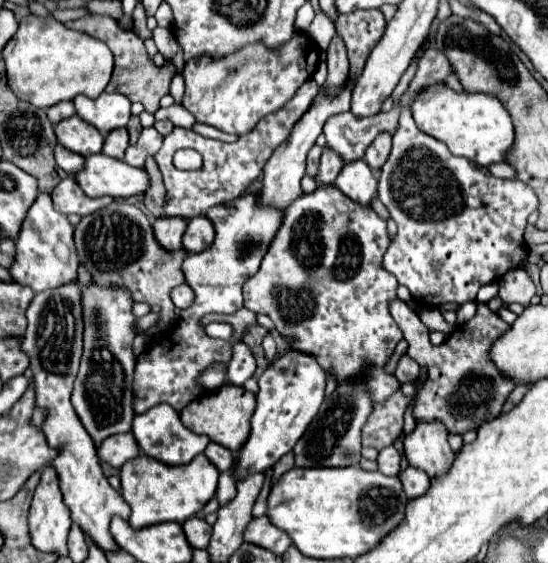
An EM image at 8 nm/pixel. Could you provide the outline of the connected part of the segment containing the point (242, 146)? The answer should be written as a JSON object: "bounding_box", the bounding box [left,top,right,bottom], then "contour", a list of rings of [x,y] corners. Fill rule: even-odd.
{"bounding_box":[154,79,318,219],"contour":[[[308,79],[298,89],[298,95],[294,95],[294,99],[290,99],[290,103],[286,103],[286,107],[282,107],[282,111],[274,111],[274,113],[266,115],[266,119],[258,121],[258,127],[254,127],[254,131],[248,131],[246,135],[238,137],[238,141],[234,141],[234,143],[206,139],[190,129],[178,129],[178,127],[170,135],[166,135],[162,149],[154,157],[162,171],[164,185],[166,185],[166,215],[182,215],[182,217],[192,219],[192,217],[204,215],[214,205],[220,205],[224,201],[232,201],[232,199],[240,197],[246,191],[246,187],[262,173],[262,167],[268,161],[268,157],[272,155],[272,151],[282,141],[288,139],[294,123],[310,107],[316,93],[318,93],[316,81]],[[184,147],[192,147],[204,157],[202,169],[178,171],[172,165],[172,155]]]}

